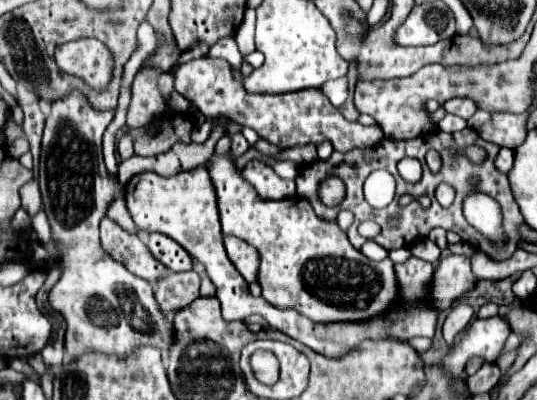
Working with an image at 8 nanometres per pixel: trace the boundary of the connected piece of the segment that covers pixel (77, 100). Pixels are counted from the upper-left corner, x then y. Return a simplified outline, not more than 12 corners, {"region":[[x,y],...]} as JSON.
{"region":[[52,101],[40,191],[62,249],[50,305],[70,361],[168,351],[148,281],[100,247],[122,191],[102,159],[116,109]]}

